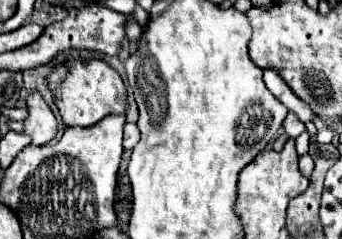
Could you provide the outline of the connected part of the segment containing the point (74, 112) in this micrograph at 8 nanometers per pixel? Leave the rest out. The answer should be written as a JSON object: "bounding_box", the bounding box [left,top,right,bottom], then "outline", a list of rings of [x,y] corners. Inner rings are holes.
{"bounding_box":[49,59,127,127],"outline":[[[91,59],[91,61],[71,61],[69,65],[61,65],[57,67],[49,77],[49,87],[53,91],[53,97],[55,97],[55,105],[61,113],[61,119],[67,127],[91,127],[95,123],[99,123],[101,119],[109,117],[109,115],[125,115],[127,113],[127,91],[125,91],[125,85],[123,85],[123,79],[119,77],[119,73],[109,67],[105,61],[97,61],[97,59]]]}

